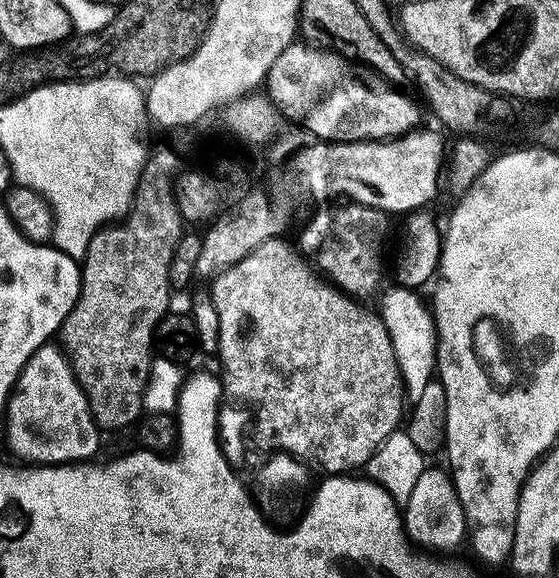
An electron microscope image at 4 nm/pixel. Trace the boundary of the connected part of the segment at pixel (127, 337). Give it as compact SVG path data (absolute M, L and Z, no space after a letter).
M155 151L150 154L135 191L130 214L114 225L103 227L93 237L87 258L81 263L83 288L79 300L73 313L69 313L63 322L61 346L67 352L77 381L87 394L95 424L103 433L123 431L136 422L135 427L145 415L146 386L149 385L151 364L157 358L155 334L163 318L172 310L170 270L177 247L185 234L183 215L175 203L169 175L178 165L173 159L159 159Z

